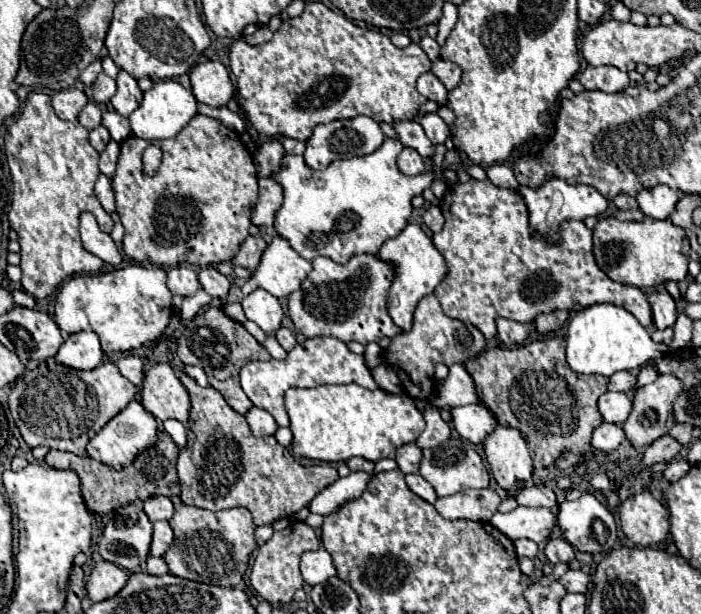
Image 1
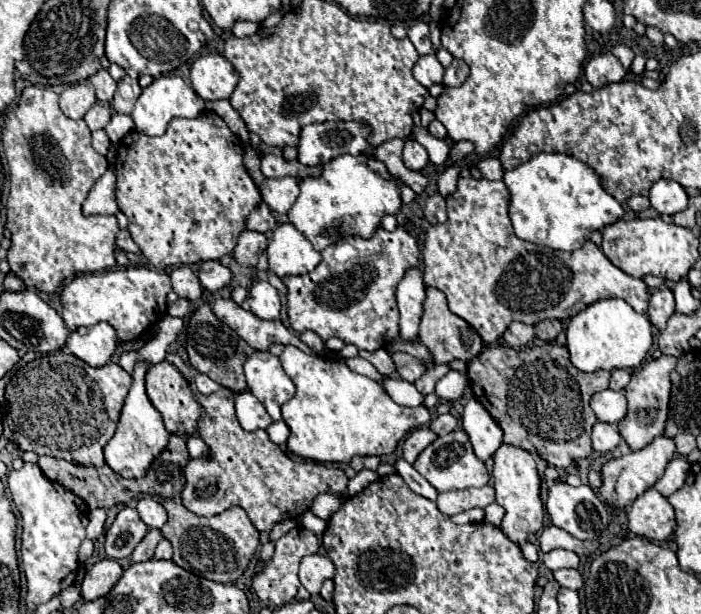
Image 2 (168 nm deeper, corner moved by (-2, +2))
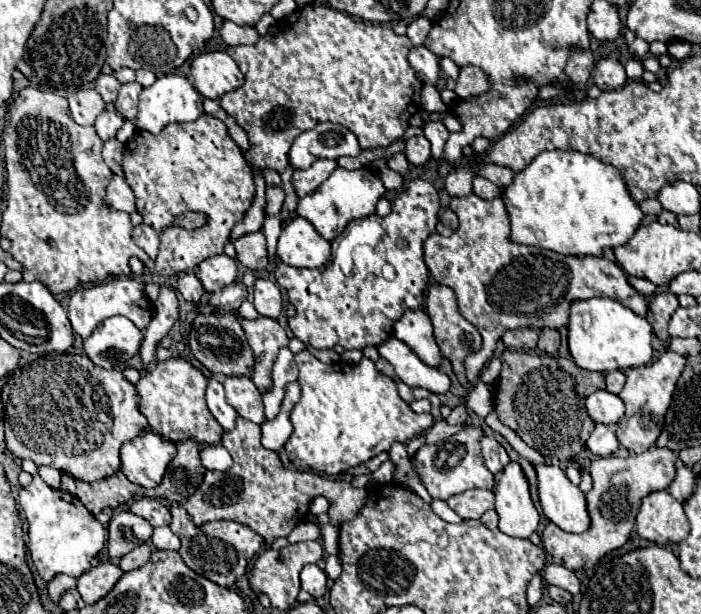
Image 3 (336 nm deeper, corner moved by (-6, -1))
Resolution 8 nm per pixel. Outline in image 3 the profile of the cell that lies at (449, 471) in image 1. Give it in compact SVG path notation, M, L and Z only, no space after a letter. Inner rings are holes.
M466 426L462 432L440 440L438 444L426 444L412 456L412 466L420 474L426 490L434 500L448 500L454 494L460 494L470 488L486 488L492 490L494 474L484 466L480 458L480 438L482 430L474 426Z

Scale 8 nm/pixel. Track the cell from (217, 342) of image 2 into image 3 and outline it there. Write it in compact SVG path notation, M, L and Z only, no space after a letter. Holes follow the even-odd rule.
M198 314L192 322L190 330L190 350L194 358L208 368L212 374L224 374L224 376L246 376L252 378L254 374L254 358L252 350L246 342L244 330L236 322L234 316L204 316Z

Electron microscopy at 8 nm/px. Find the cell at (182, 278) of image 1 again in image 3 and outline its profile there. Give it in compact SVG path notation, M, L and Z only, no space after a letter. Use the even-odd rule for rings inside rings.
M192 270L178 274L178 286L176 288L184 296L186 302L198 304L202 300L202 296L204 296L204 286L202 286L202 282L196 278L196 274Z

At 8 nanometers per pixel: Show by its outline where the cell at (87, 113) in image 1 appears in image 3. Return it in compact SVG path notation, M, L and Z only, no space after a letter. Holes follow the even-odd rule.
M104 110L104 112L96 118L94 128L96 128L96 132L98 132L98 136L100 136L102 140L108 140L108 138L114 138L114 136L116 136L118 128L122 126L122 122L124 122L124 118L122 118L118 112Z

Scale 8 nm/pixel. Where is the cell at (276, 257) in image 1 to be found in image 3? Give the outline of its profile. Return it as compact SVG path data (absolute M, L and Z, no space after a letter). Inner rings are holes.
M298 216L282 228L276 256L294 268L320 268L330 260L330 242L306 218Z

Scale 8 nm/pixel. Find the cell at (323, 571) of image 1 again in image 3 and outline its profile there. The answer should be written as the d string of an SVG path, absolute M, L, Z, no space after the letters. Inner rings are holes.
M306 564L300 572L300 582L302 588L314 598L322 598L326 594L326 574L318 564Z

